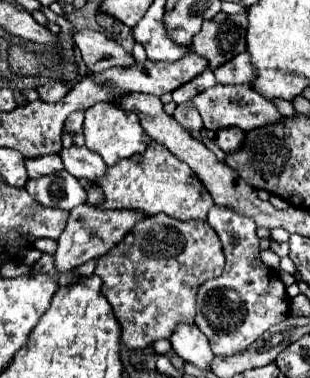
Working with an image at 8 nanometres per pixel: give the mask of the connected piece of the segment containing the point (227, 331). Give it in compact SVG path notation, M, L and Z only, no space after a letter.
M213 207L207 215L207 223L219 233L225 251L223 275L211 279L199 287L195 325L207 335L209 345L217 357L233 357L247 351L269 327L289 317L289 295L277 271L267 269L259 259L259 237L255 235L255 223L233 215L227 207Z

